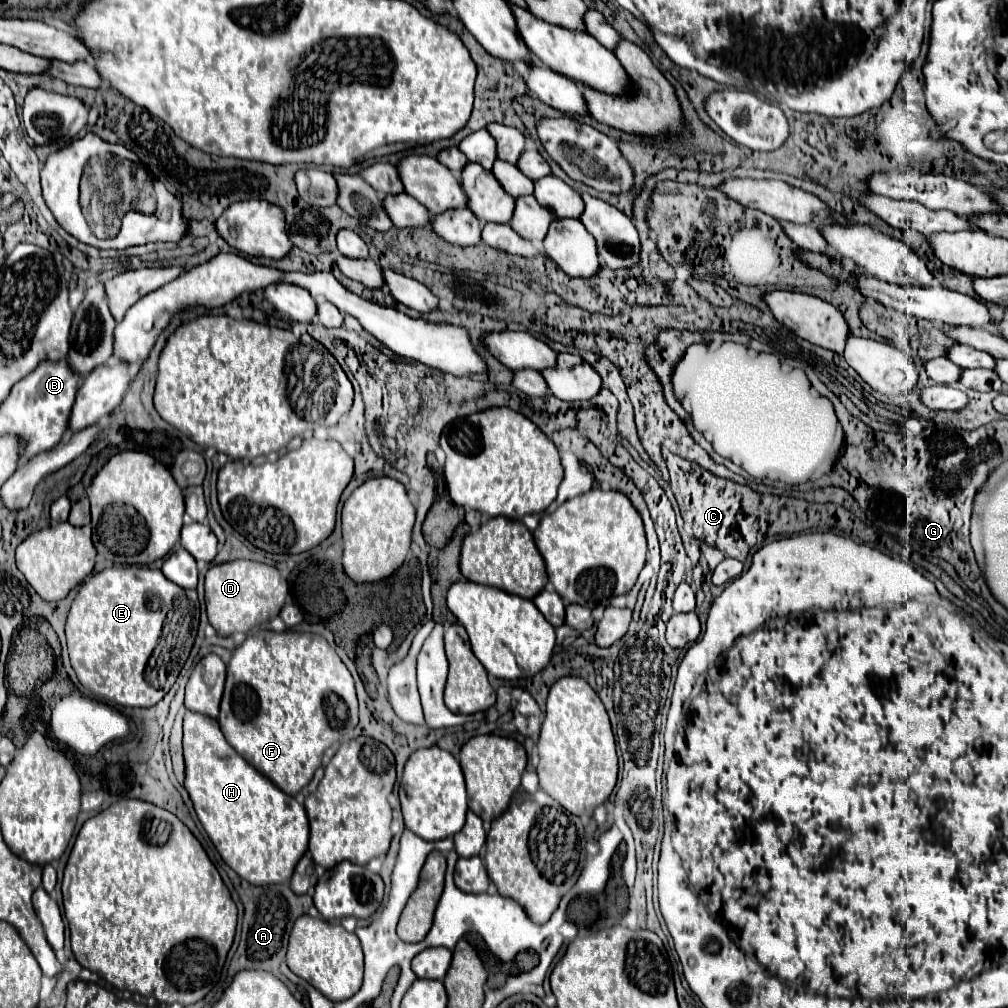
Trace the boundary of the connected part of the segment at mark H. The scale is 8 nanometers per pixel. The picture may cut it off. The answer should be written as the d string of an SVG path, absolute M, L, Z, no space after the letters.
M186 711L184 715L184 759L186 759L186 789L194 803L196 815L204 825L208 837L216 845L218 853L242 879L252 885L264 883L288 883L296 863L308 849L308 815L292 795L286 795L270 779L260 775L248 765L224 739L218 721L200 713Z

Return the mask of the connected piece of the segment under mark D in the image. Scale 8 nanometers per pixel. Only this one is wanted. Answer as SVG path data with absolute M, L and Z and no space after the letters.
M230 561L214 565L206 573L206 613L210 625L222 637L238 631L250 631L256 625L268 623L284 607L288 583L276 567L256 561Z

